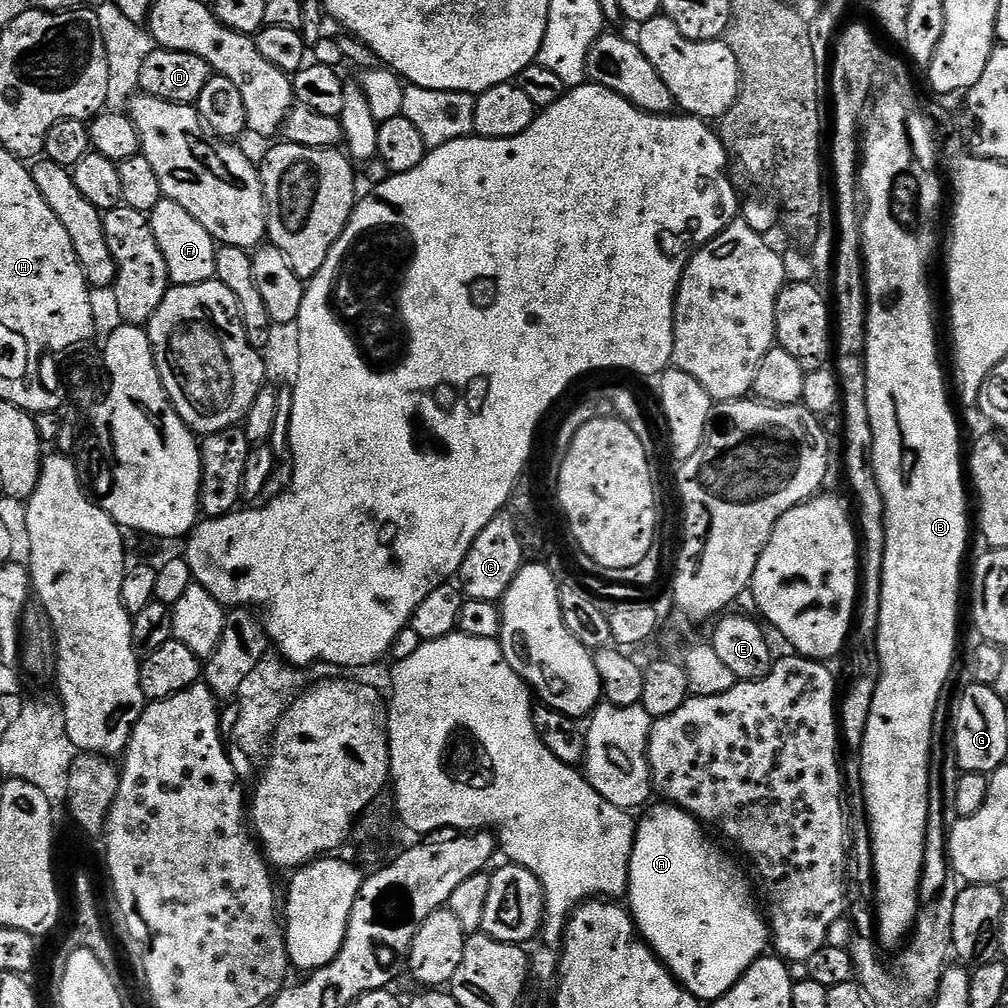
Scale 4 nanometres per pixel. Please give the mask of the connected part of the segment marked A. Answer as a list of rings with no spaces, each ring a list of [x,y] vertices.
[[[660,802],[657,808],[647,809],[648,817],[642,819],[636,826],[636,845],[632,848],[632,861],[628,863],[628,891],[626,893],[626,904],[632,913],[633,920],[639,935],[643,937],[649,948],[659,956],[660,961],[668,967],[669,972],[676,977],[681,986],[688,991],[691,996],[696,997],[701,1002],[715,1002],[718,998],[725,996],[738,981],[743,978],[748,967],[754,961],[765,955],[770,948],[770,925],[765,913],[756,905],[756,900],[752,897],[752,888],[748,885],[748,880],[744,877],[744,872],[707,836],[705,825],[696,817],[687,812],[685,808],[677,808],[675,804]]]

